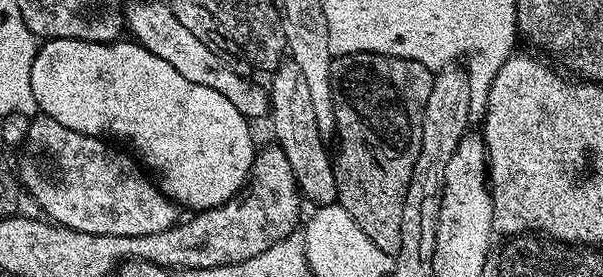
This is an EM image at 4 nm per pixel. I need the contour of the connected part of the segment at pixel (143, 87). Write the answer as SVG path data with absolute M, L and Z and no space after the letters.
M79 39L45 40L39 46L36 57L32 61L32 93L36 97L39 112L45 118L60 121L60 125L64 125L76 133L105 137L107 140L117 141L119 144L127 143L131 147L129 150L140 160L141 166L156 180L156 186L179 208L191 207L189 210L197 213L224 205L246 186L246 181L249 179L254 165L256 146L254 147L254 139L250 136L251 124L246 116L240 113L240 109L236 109L236 105L232 105L232 101L228 101L228 97L216 93L216 89L208 89L208 85L196 85L196 81L188 81L188 77L176 73L176 69L172 69L172 65L168 65L168 61L160 61L160 57L156 57L156 53L148 53L148 49L144 49L133 41L122 42L89 43Z

